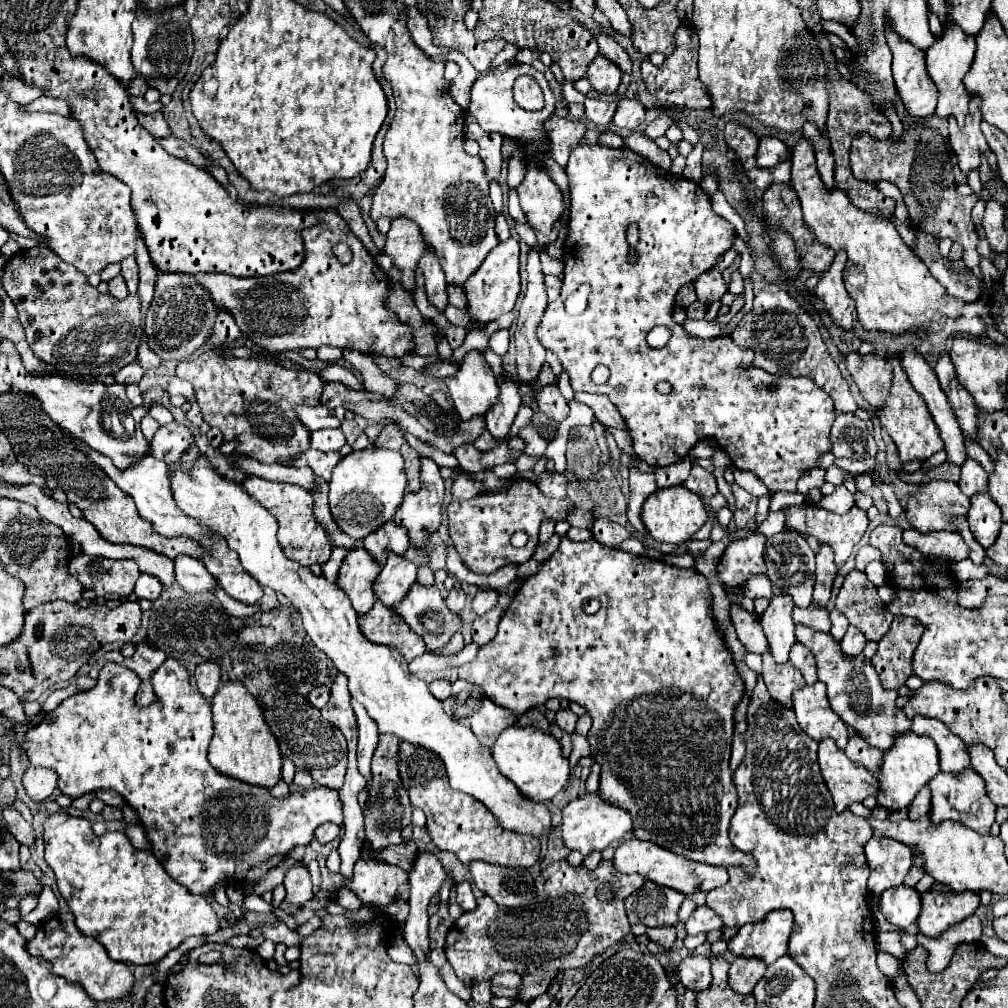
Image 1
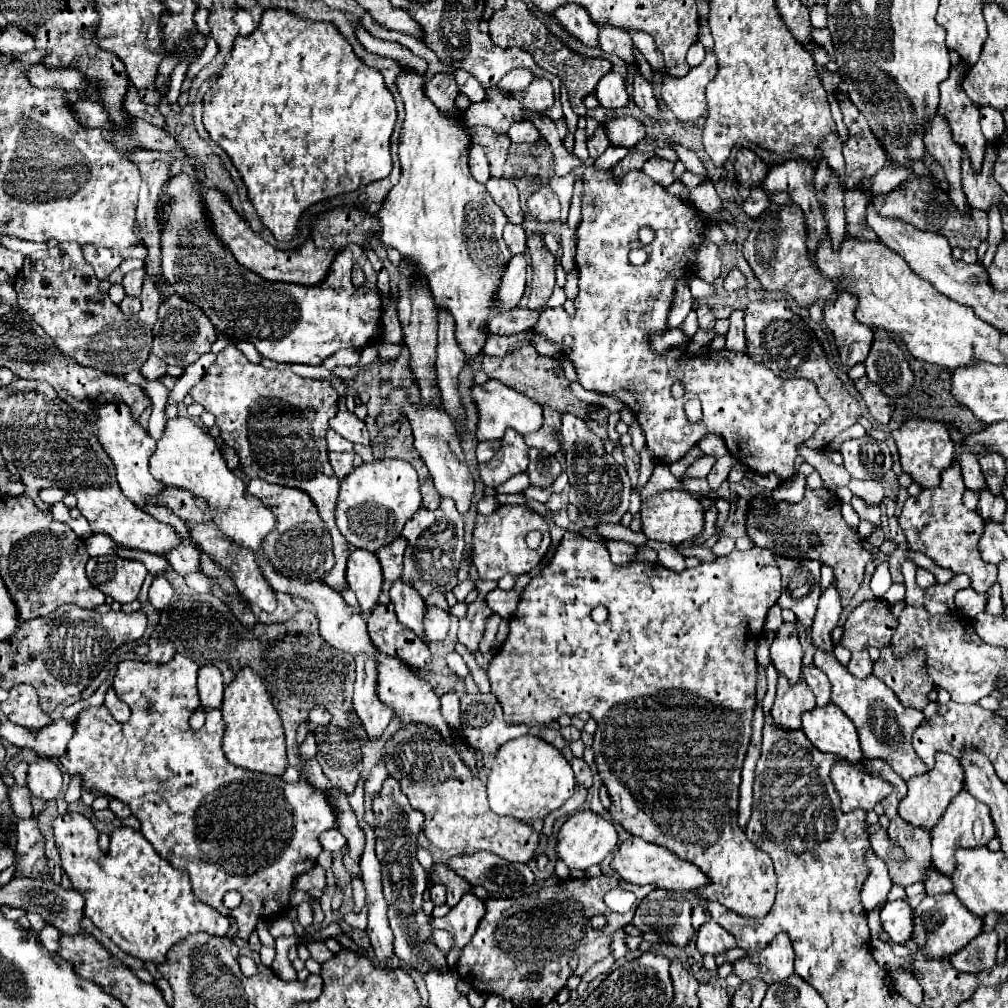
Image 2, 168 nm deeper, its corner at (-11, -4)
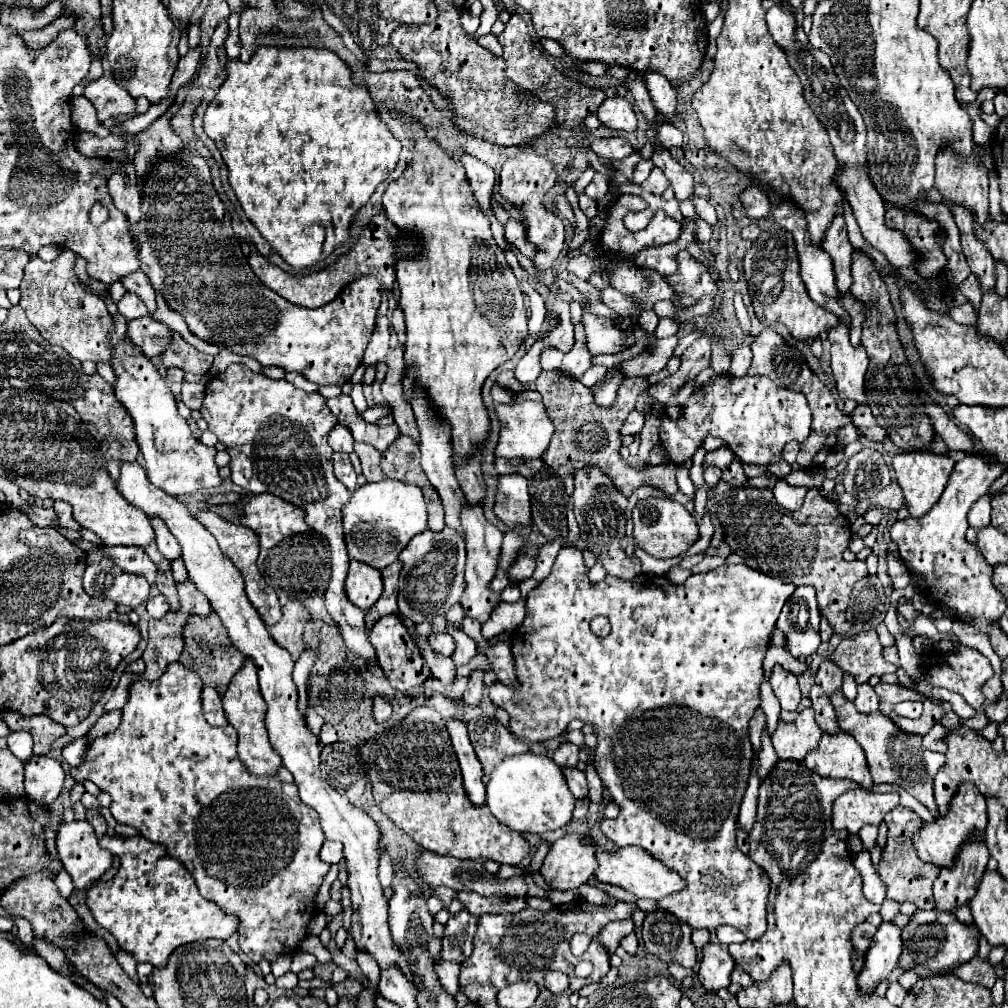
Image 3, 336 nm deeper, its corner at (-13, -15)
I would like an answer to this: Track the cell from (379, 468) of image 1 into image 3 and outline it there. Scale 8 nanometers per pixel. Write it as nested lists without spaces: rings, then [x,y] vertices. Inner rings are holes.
[[[392,478],[366,482],[356,492],[352,492],[350,502],[342,510],[342,520],[348,556],[378,570],[398,560],[398,554],[406,548],[406,544],[428,528],[422,490],[416,484],[406,484]]]

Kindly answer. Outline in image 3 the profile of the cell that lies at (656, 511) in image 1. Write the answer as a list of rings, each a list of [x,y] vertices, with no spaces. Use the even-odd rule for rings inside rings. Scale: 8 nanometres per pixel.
[[[646,498],[640,500],[634,510],[632,510],[632,520],[634,520],[634,540],[636,544],[652,554],[654,558],[676,558],[680,554],[684,554],[698,538],[698,526],[694,516],[678,502],[670,500],[670,498]]]

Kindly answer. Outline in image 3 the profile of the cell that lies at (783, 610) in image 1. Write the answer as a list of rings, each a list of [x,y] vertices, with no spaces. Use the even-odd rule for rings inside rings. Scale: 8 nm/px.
[[[776,664],[772,668],[770,684],[772,684],[772,690],[774,690],[776,698],[780,700],[782,710],[796,712],[798,706],[800,706],[800,688],[798,688],[796,674],[792,674],[790,670],[786,670],[780,664]]]

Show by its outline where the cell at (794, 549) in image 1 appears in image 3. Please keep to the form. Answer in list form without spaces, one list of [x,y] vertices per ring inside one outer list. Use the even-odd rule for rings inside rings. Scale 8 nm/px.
[[[798,586],[784,604],[776,626],[786,634],[786,648],[792,656],[810,656],[820,646],[820,610],[812,586]]]

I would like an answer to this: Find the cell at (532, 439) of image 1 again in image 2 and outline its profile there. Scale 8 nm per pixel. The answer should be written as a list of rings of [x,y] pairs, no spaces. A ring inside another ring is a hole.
[[[490,379],[486,385],[472,387],[470,393],[472,393],[472,397],[478,405],[478,413],[480,413],[478,431],[476,431],[480,441],[502,439],[508,429],[514,429],[516,433],[526,435],[526,433],[532,433],[532,431],[542,427],[542,407],[534,399],[518,393],[516,389],[510,389],[510,387],[502,385],[500,381]]]

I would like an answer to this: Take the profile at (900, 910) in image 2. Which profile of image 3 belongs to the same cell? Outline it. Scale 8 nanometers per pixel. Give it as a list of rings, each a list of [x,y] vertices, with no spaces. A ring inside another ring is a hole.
[[[882,922],[866,952],[864,968],[858,974],[862,992],[872,992],[882,978],[888,978],[896,968],[902,952],[902,928],[896,922]]]

